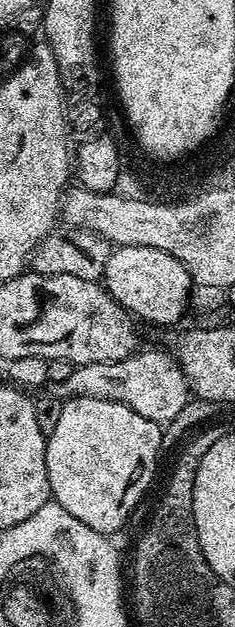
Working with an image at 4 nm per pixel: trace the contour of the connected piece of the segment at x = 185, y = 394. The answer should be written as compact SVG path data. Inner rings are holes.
M150 349L147 353L135 352L132 357L119 361L104 363L88 363L74 367L71 375L63 382L55 384L53 396L69 399L72 397L95 397L108 399L116 403L124 403L124 407L132 407L144 419L165 423L174 421L182 413L186 400L191 400L190 385L186 381L184 371L179 368L177 360L166 353L157 353Z

